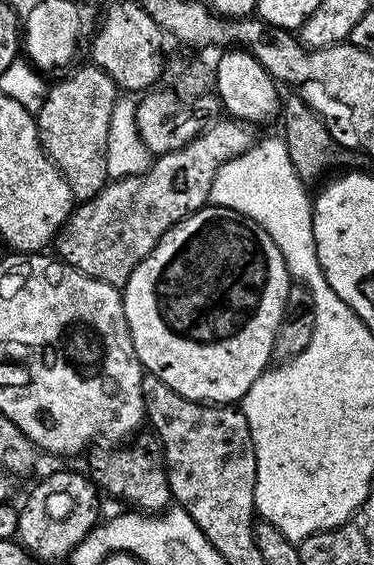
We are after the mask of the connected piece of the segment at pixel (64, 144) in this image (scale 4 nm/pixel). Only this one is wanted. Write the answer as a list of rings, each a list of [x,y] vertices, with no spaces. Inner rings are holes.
[[[93,63],[86,64],[48,88],[47,98],[37,114],[39,141],[47,158],[57,166],[65,183],[69,183],[69,191],[76,202],[95,197],[97,191],[107,186],[109,119],[113,119],[117,100],[115,84],[107,72]]]

